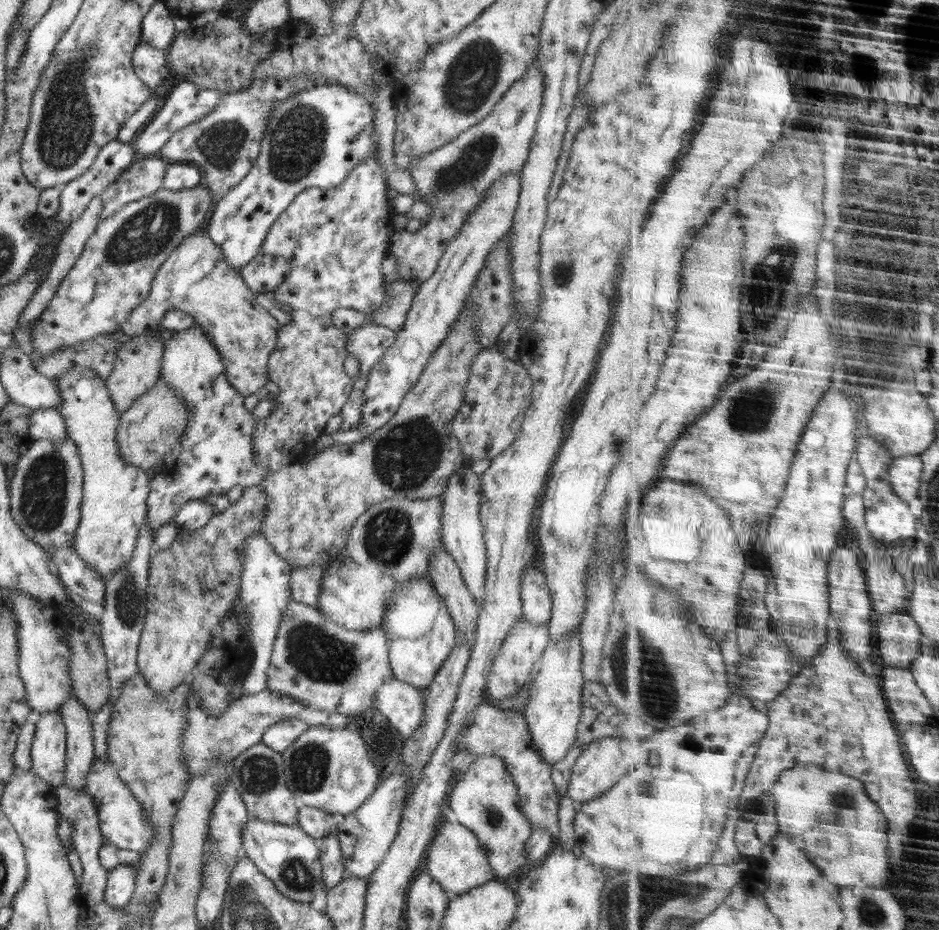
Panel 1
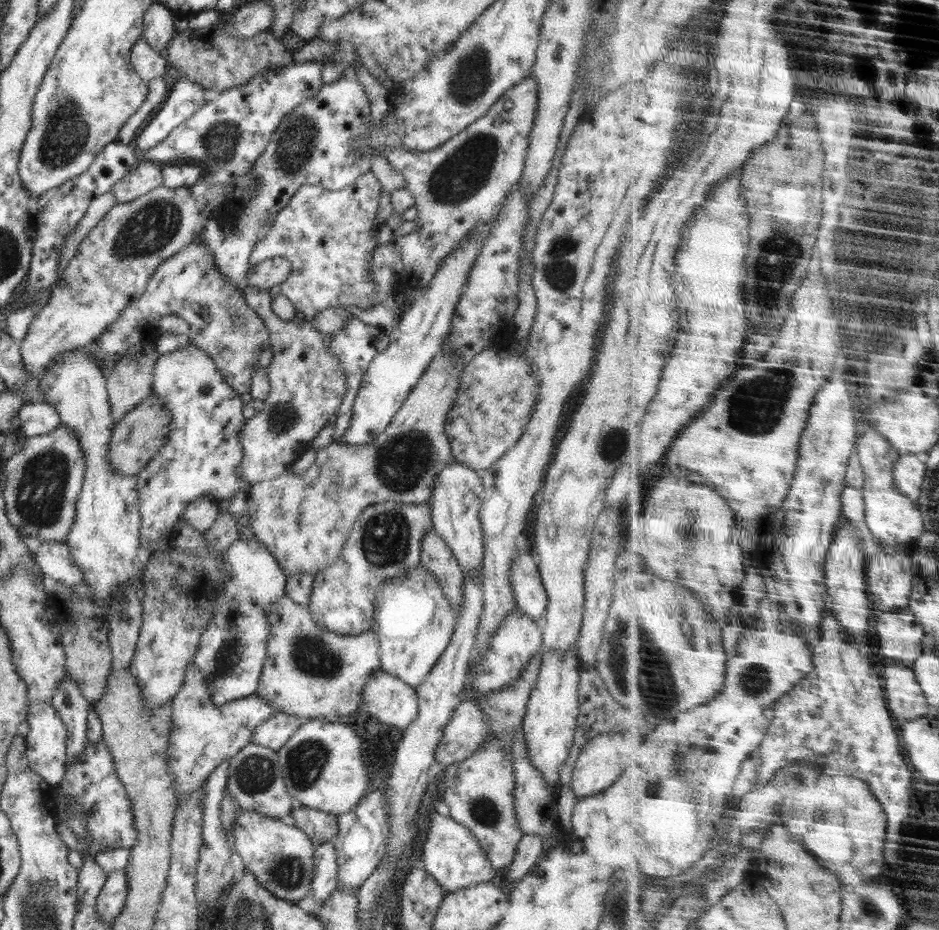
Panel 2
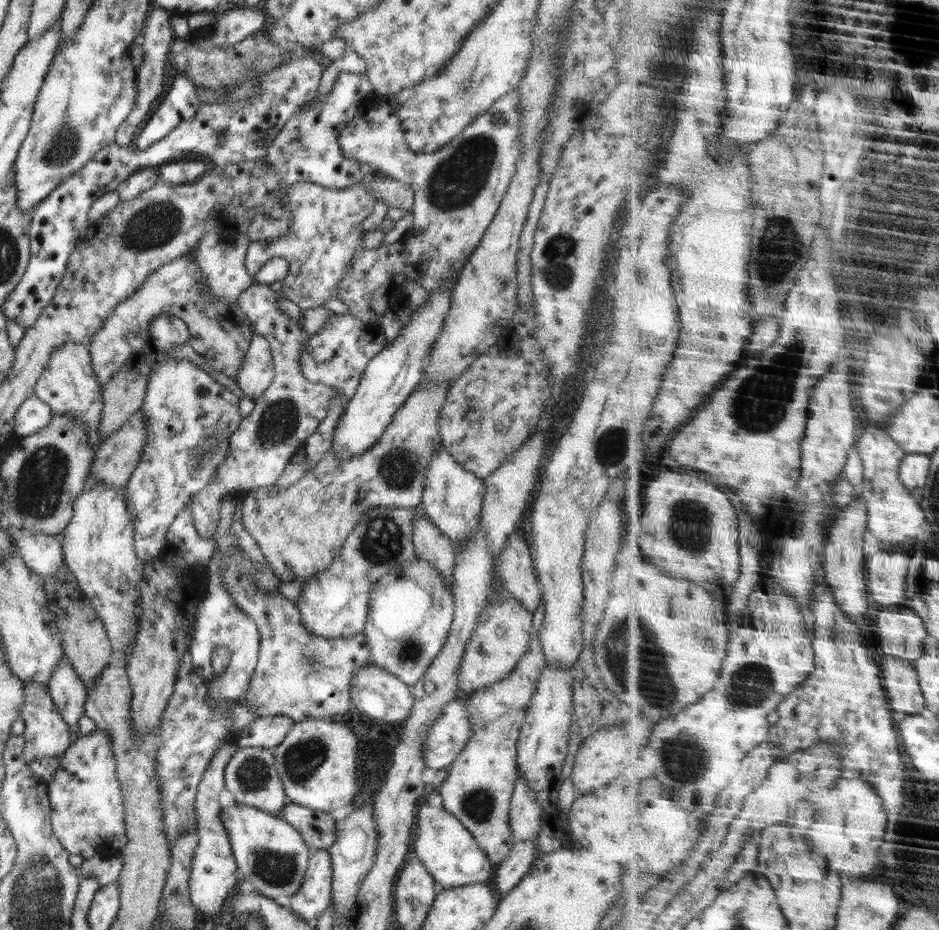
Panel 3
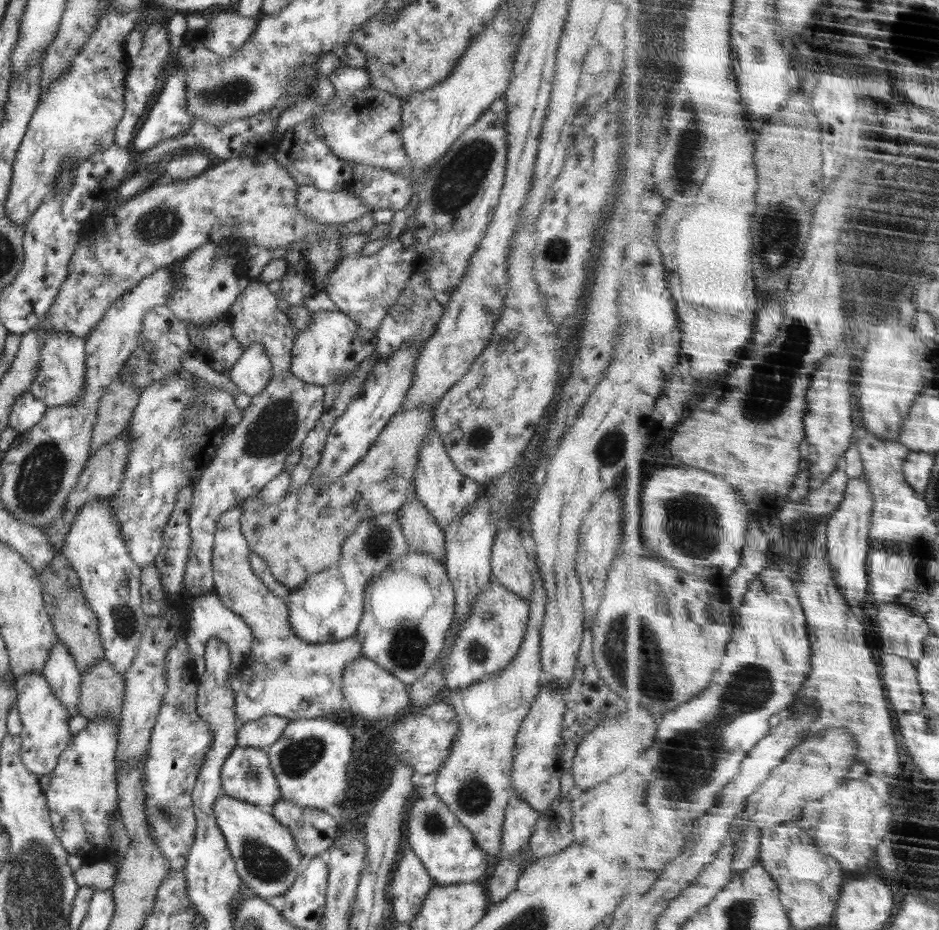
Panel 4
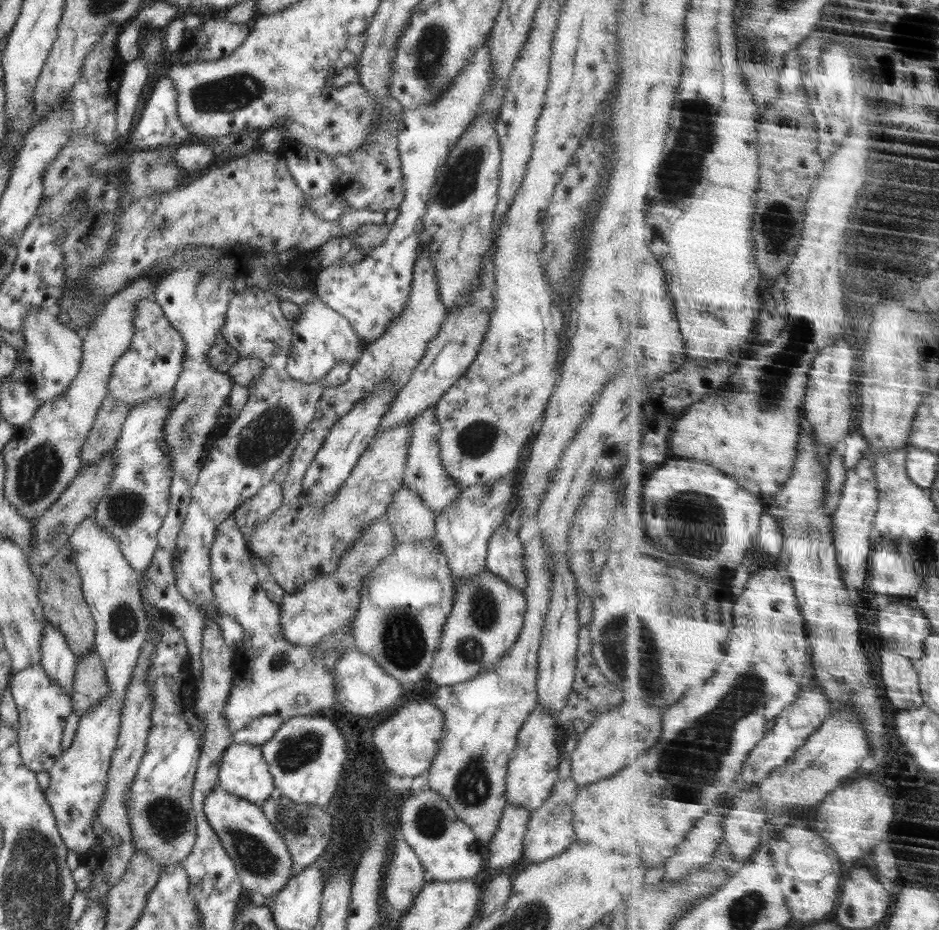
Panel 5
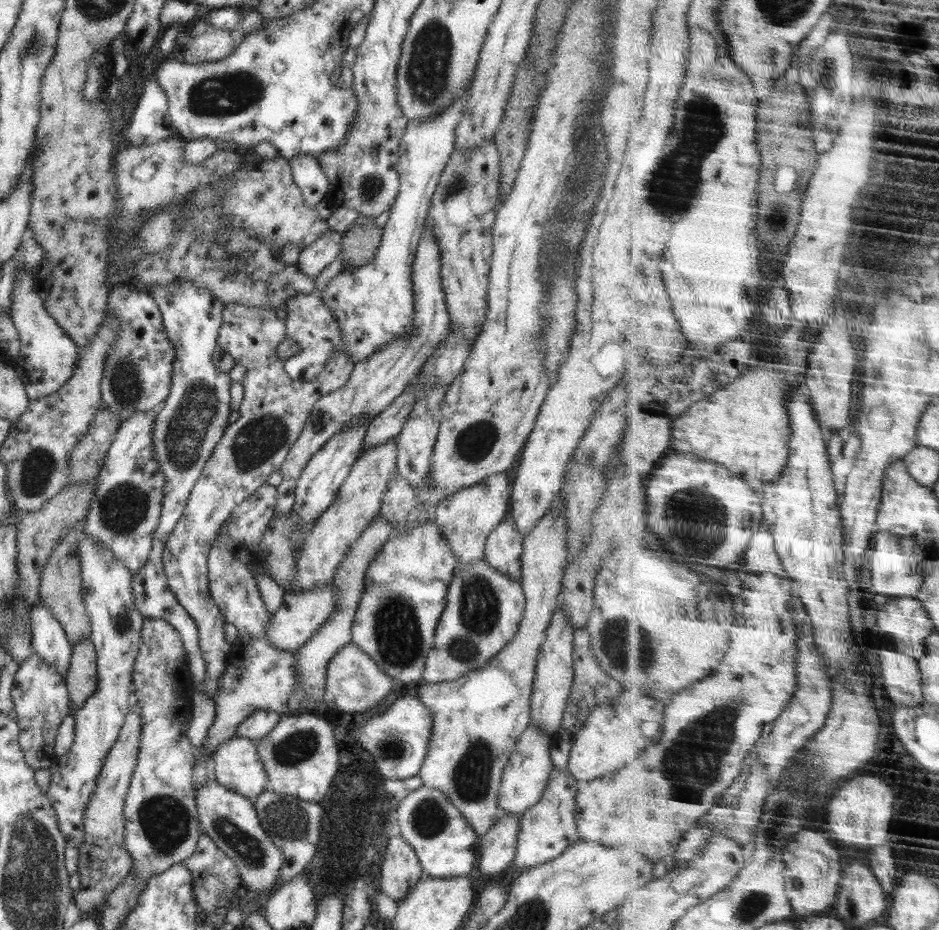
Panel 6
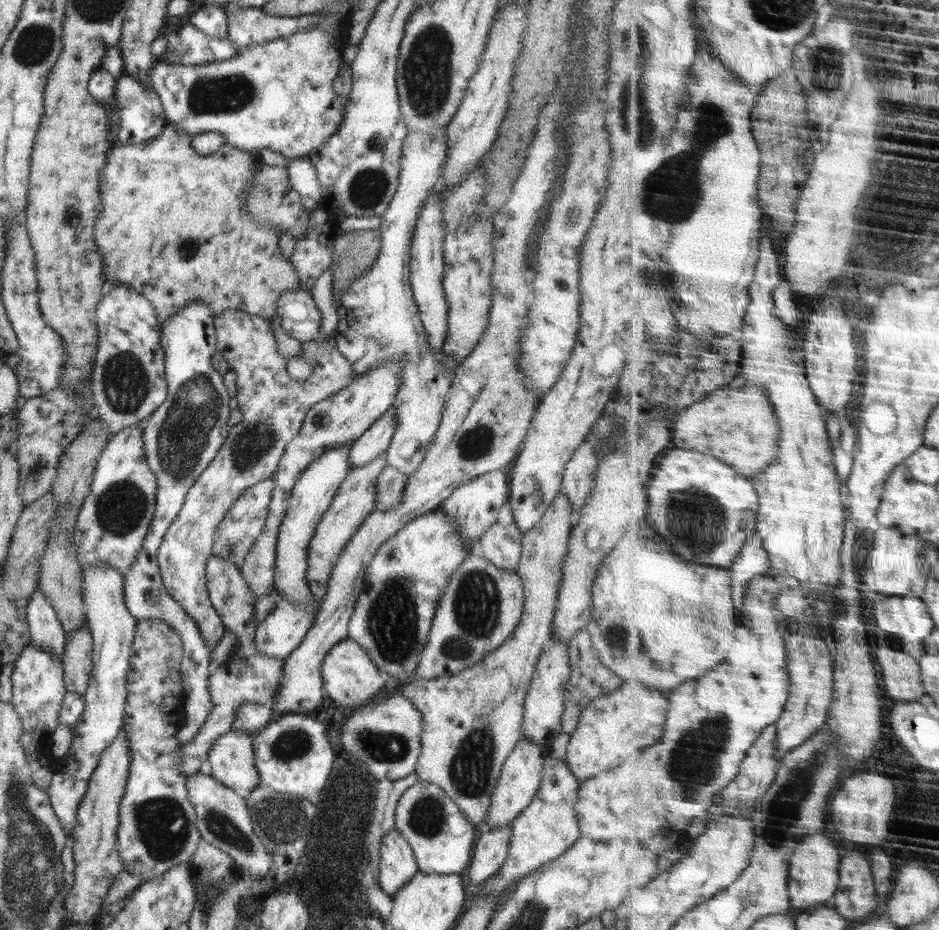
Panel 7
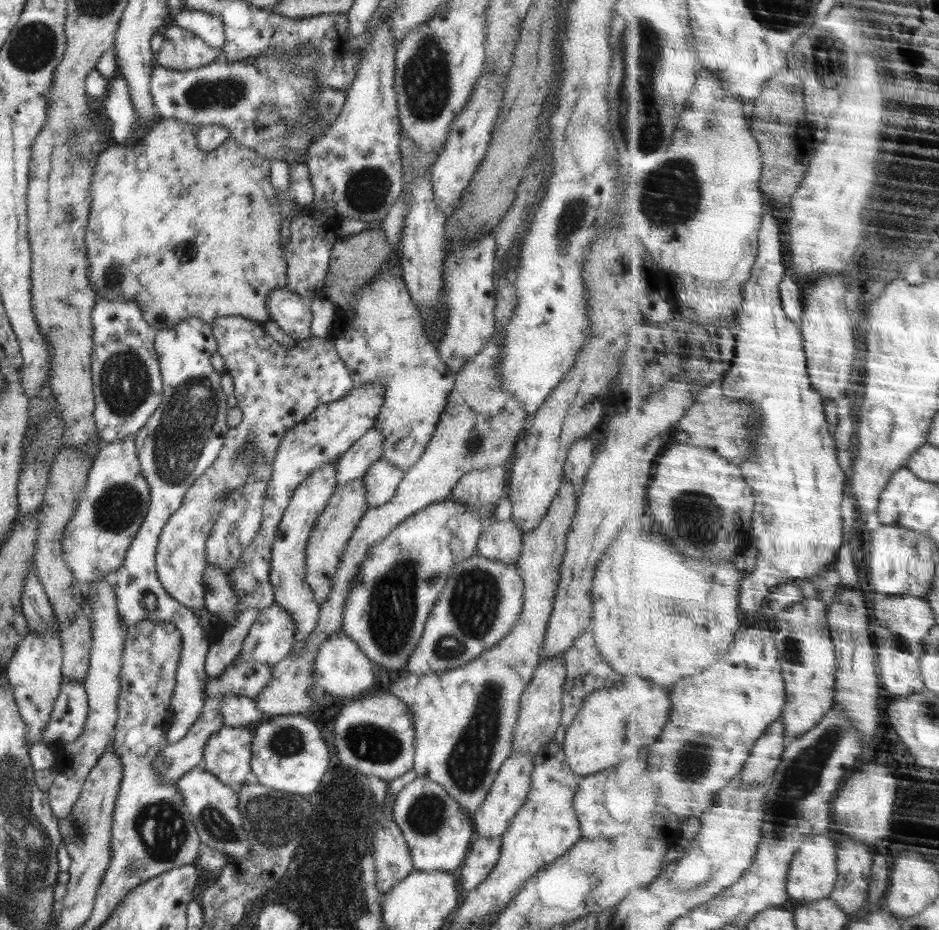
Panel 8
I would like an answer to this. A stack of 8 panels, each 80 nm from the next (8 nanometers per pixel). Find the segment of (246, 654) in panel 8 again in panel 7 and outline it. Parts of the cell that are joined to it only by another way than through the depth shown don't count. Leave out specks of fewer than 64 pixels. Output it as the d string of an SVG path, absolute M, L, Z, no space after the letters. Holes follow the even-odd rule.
M276 600L272 613L256 625L256 649L272 658L286 658L310 630L322 601L306 607L294 607L288 601Z

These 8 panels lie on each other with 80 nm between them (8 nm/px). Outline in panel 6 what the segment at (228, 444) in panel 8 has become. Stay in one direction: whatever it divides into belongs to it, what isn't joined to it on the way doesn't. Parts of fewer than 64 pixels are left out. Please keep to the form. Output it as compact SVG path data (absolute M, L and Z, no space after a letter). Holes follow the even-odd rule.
M230 303L222 309L222 314L217 344L230 354L235 365L248 369L241 380L243 401L238 410L238 420L226 427L200 478L192 487L181 519L167 537L163 554L166 583L198 626L206 678L194 690L206 695L212 704L216 704L219 678L230 668L227 658L231 644L224 634L225 619L210 595L207 558L211 546L234 508L266 483L272 472L279 470L290 447L300 436L314 403L322 395L344 386L354 370L348 354L332 350L325 370L315 380L295 381L286 374L284 362L276 353L276 348L287 336L285 321L276 314L276 308Z

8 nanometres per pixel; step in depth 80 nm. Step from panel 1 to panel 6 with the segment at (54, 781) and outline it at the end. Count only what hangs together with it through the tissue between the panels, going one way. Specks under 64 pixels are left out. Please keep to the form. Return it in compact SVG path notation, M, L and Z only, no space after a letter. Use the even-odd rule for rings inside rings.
M32 653L32 656L18 667L14 675L11 697L16 713L14 720L20 727L18 744L24 753L24 760L35 771L46 770L56 760L54 741L58 727L70 714L71 698L65 679L51 669L42 657Z

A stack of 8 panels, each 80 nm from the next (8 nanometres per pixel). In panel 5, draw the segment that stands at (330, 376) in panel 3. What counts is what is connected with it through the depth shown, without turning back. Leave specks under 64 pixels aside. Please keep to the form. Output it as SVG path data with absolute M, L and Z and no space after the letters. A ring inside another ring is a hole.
M319 297L310 299L307 304L300 307L301 315L293 323L287 373L294 380L310 384L324 378L338 362L356 364L360 355L366 352L366 348L348 320L323 303Z

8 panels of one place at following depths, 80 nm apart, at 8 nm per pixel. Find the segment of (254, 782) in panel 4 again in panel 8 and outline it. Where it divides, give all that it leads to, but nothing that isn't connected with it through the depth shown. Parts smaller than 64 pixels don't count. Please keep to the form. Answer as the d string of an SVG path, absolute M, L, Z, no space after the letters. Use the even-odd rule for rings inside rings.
M224 726L209 736L204 749L205 769L238 793L244 783L253 781L250 766L252 739L252 734L244 727Z

